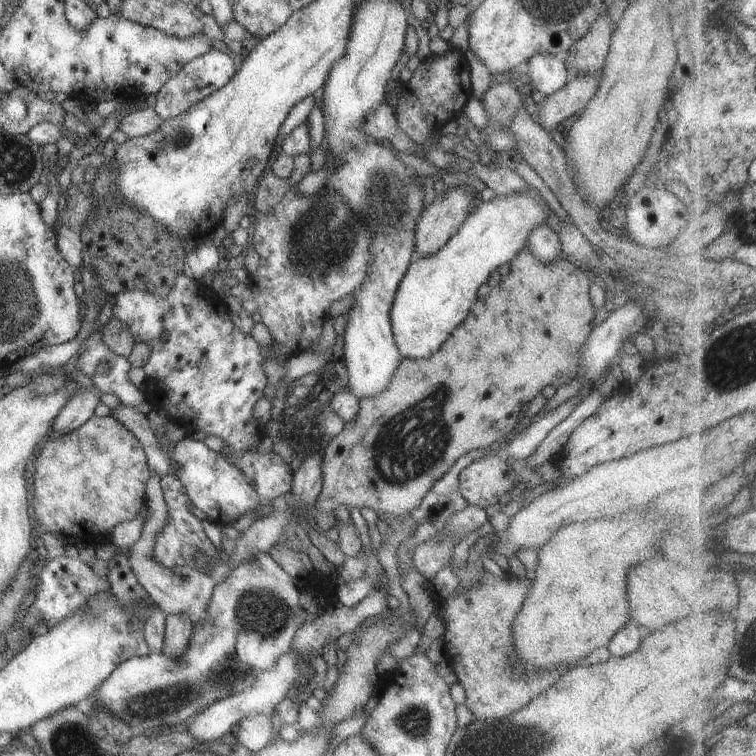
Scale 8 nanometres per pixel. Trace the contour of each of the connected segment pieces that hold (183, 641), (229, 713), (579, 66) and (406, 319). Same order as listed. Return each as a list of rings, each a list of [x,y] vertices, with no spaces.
[[[187,614],[165,616],[165,643],[161,650],[168,656],[179,657],[187,647],[193,631],[192,620]]]
[[[288,652],[279,656],[270,669],[260,671],[255,669],[255,681],[245,691],[230,695],[225,699],[216,701],[201,713],[198,713],[188,723],[189,733],[199,743],[210,743],[220,739],[229,730],[234,730],[238,721],[250,715],[263,714],[271,716],[278,703],[287,695],[288,690],[299,684],[302,672],[296,668],[298,654]]]
[[[608,12],[602,13],[594,21],[590,32],[577,40],[562,56],[570,70],[570,76],[602,70],[613,34]]]
[[[528,186],[524,193],[497,195],[493,201],[475,202],[472,212],[466,217],[462,226],[453,234],[442,248],[434,254],[414,258],[402,277],[396,296],[391,304],[390,318],[395,343],[398,345],[402,359],[425,359],[434,354],[450,333],[471,311],[476,292],[480,285],[501,264],[509,263],[527,244],[527,238],[533,228],[540,223],[550,223],[551,210],[541,197],[540,192]]]

